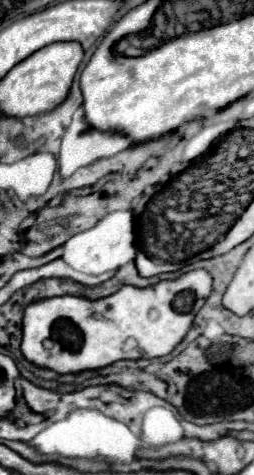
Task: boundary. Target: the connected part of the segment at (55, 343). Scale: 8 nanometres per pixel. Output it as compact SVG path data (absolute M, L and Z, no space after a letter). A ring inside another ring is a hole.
M191 270L179 280L163 280L149 288L125 286L101 300L45 298L25 308L21 352L27 362L57 374L99 370L125 358L161 358L183 342L211 290L213 278L209 272Z

